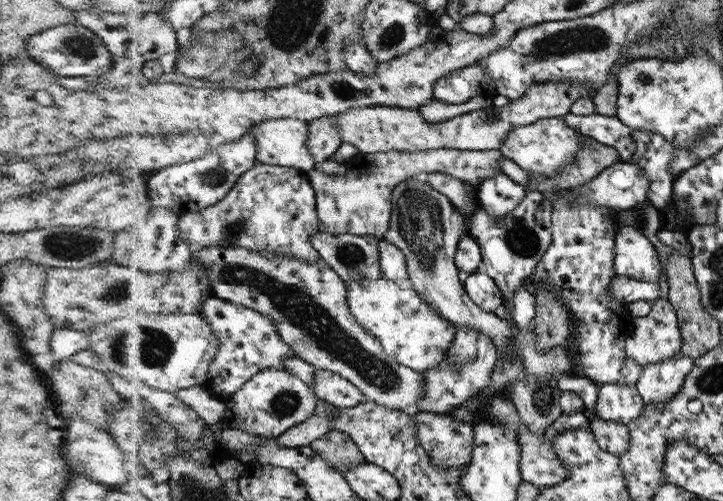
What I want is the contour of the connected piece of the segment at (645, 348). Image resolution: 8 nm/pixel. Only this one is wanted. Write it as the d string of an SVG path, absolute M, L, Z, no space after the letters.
M668 299L654 301L650 314L636 317L633 326L631 336L626 339L625 348L630 358L641 363L643 367L677 356L681 352L684 336L681 334L677 311L674 310L673 304Z

